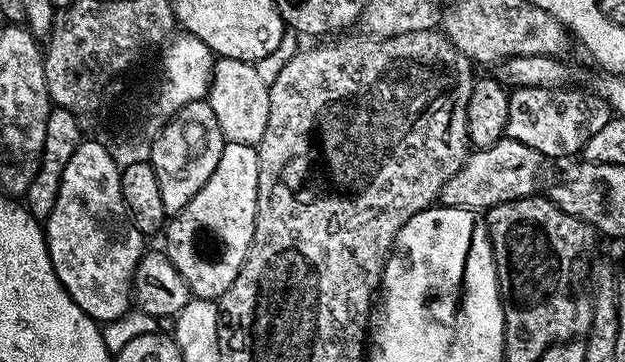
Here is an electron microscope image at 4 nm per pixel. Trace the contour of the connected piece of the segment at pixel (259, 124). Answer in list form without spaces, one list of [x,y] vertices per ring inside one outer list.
[[[217,58],[213,64],[213,83],[209,86],[207,101],[226,142],[256,146],[267,132],[267,112],[271,112],[269,86],[263,84],[254,63],[230,58]]]

